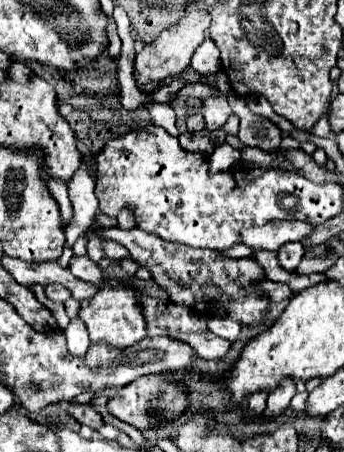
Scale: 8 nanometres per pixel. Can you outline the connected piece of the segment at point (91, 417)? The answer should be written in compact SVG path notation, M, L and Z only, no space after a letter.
M70 405L68 407L68 415L74 417L80 425L88 425L90 429L102 427L102 417L92 407L78 407L78 405L74 407L74 405Z

